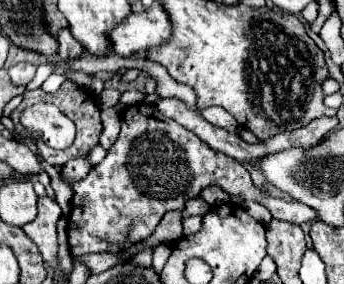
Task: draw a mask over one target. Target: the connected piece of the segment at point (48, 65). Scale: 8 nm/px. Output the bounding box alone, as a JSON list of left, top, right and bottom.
[25,62,55,90]

